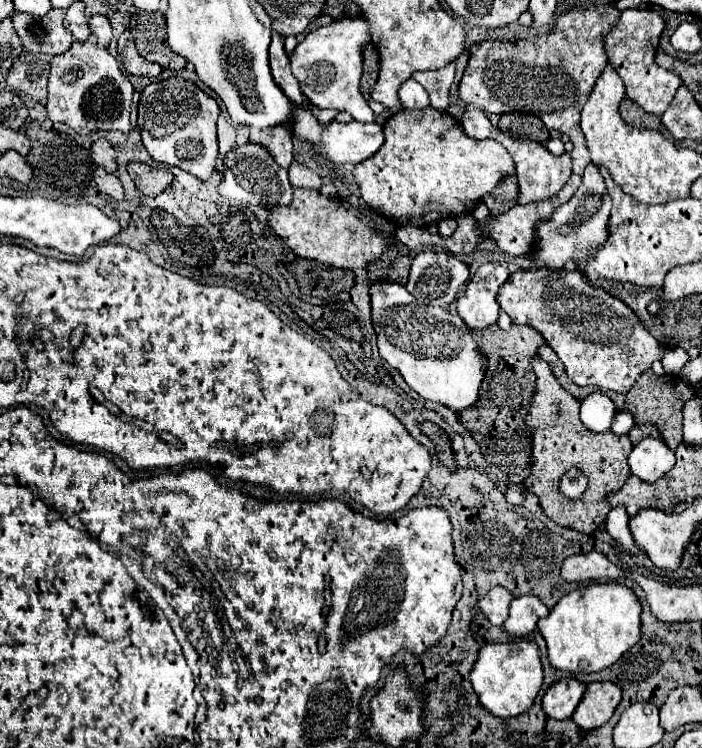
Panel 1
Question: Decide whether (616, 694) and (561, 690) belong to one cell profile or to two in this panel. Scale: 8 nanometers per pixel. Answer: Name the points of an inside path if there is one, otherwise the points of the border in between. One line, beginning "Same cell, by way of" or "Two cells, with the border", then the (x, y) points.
Two cells, with the border (572, 718), (575, 708), (578, 706), (578, 703), (580, 703), (582, 697), (584, 696), (587, 684)

